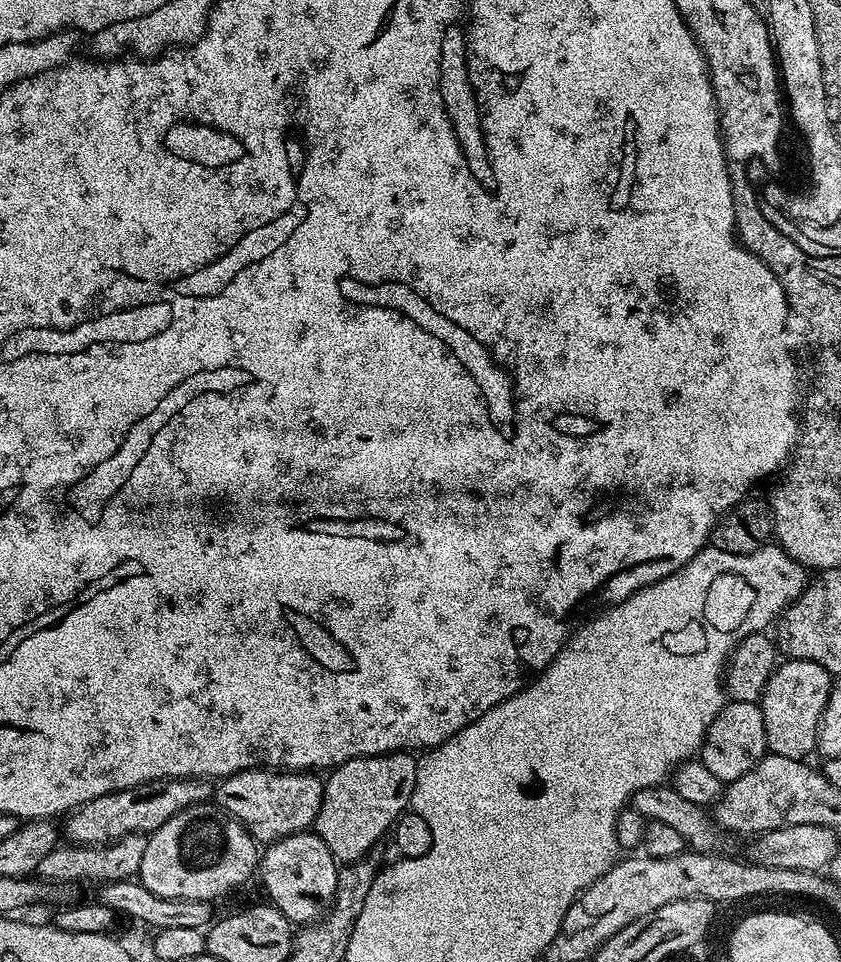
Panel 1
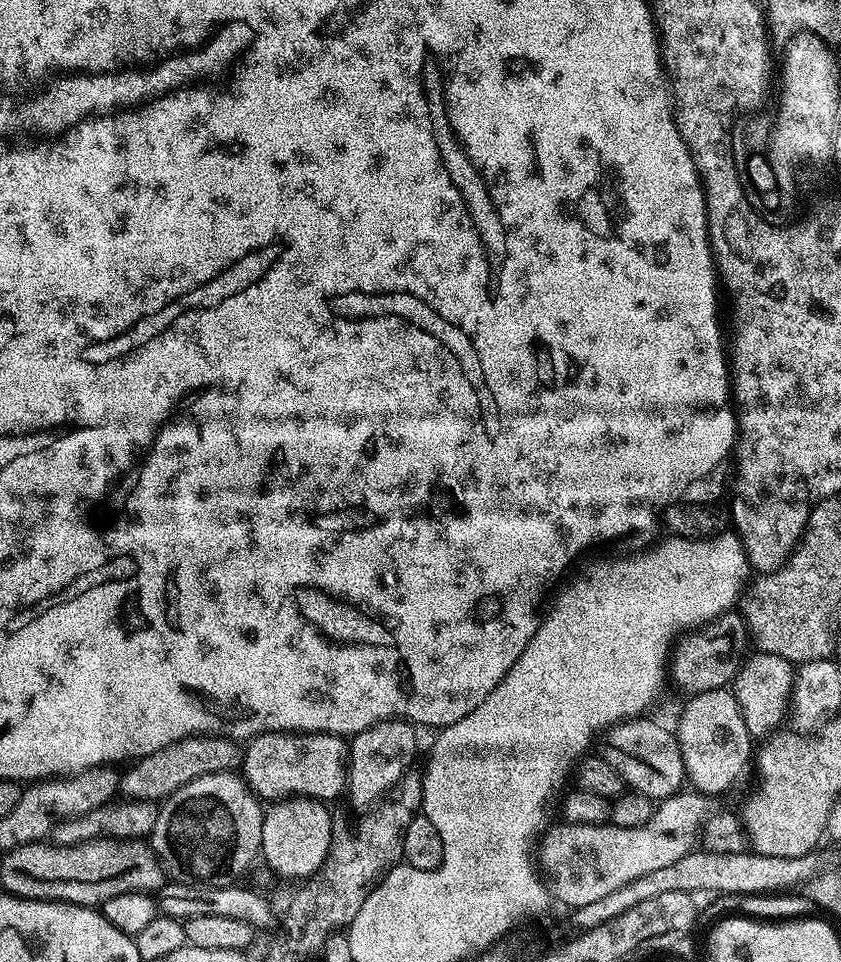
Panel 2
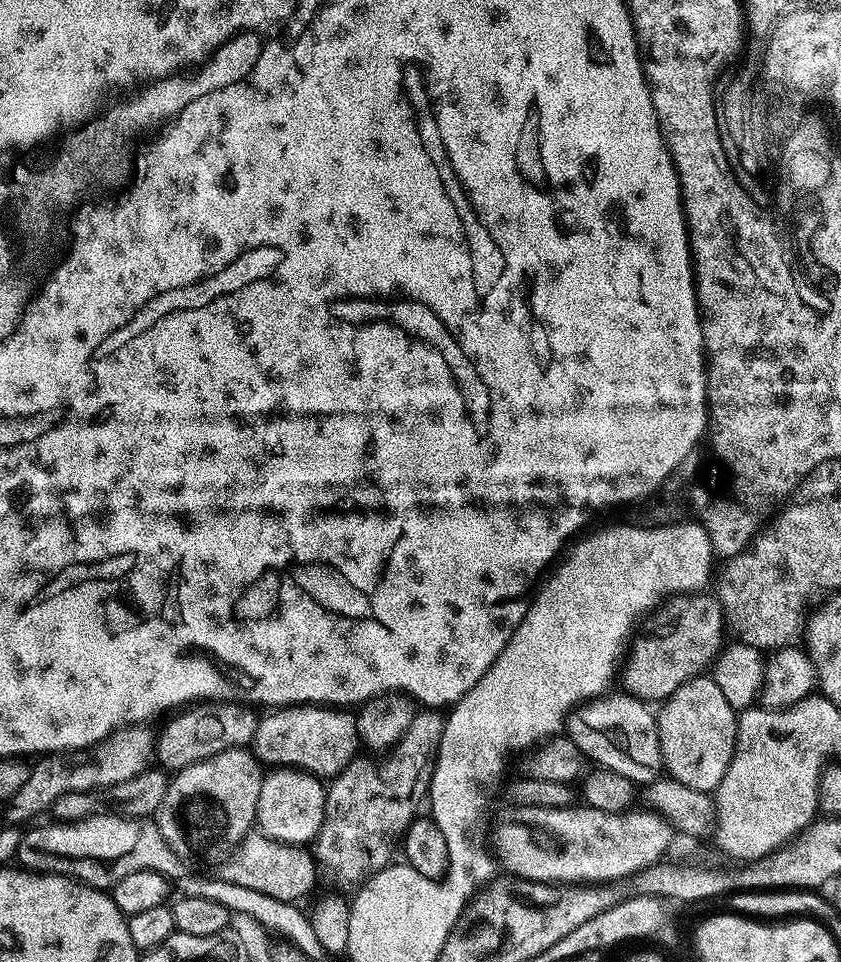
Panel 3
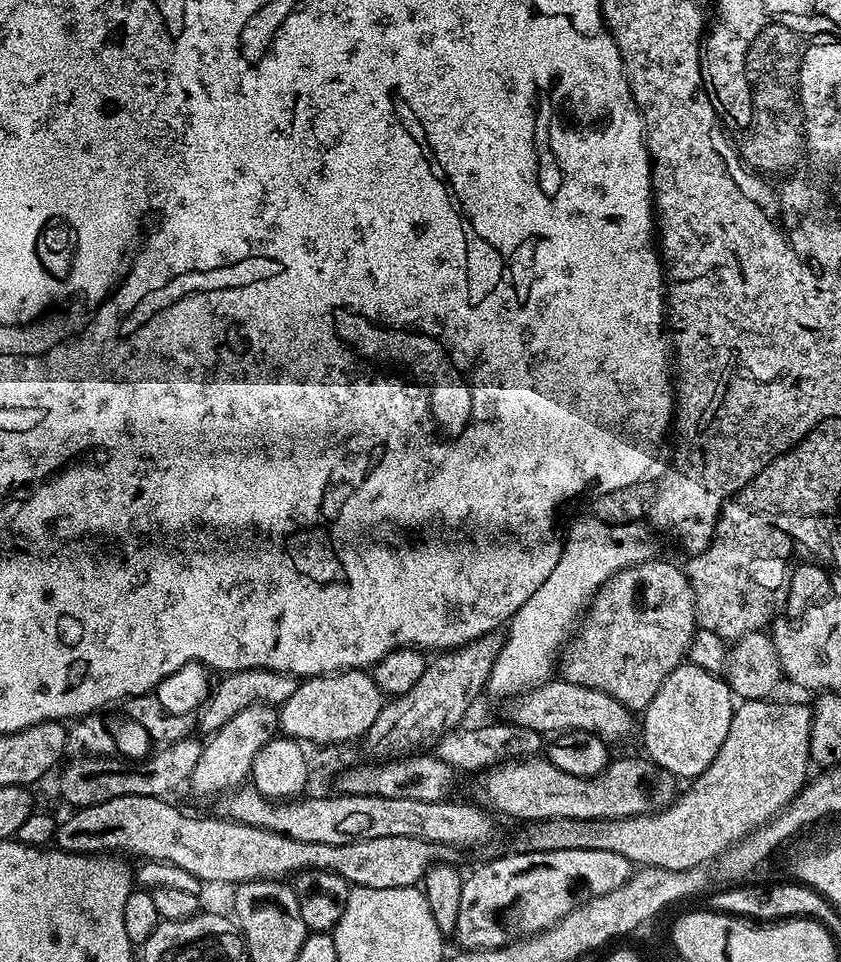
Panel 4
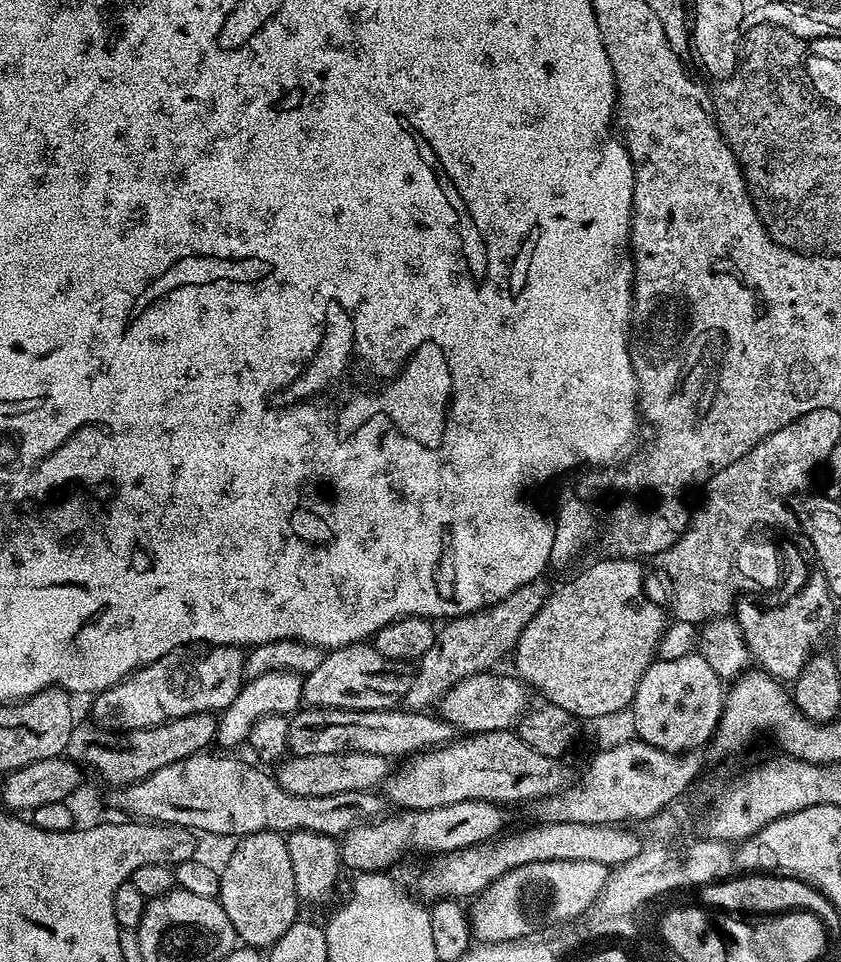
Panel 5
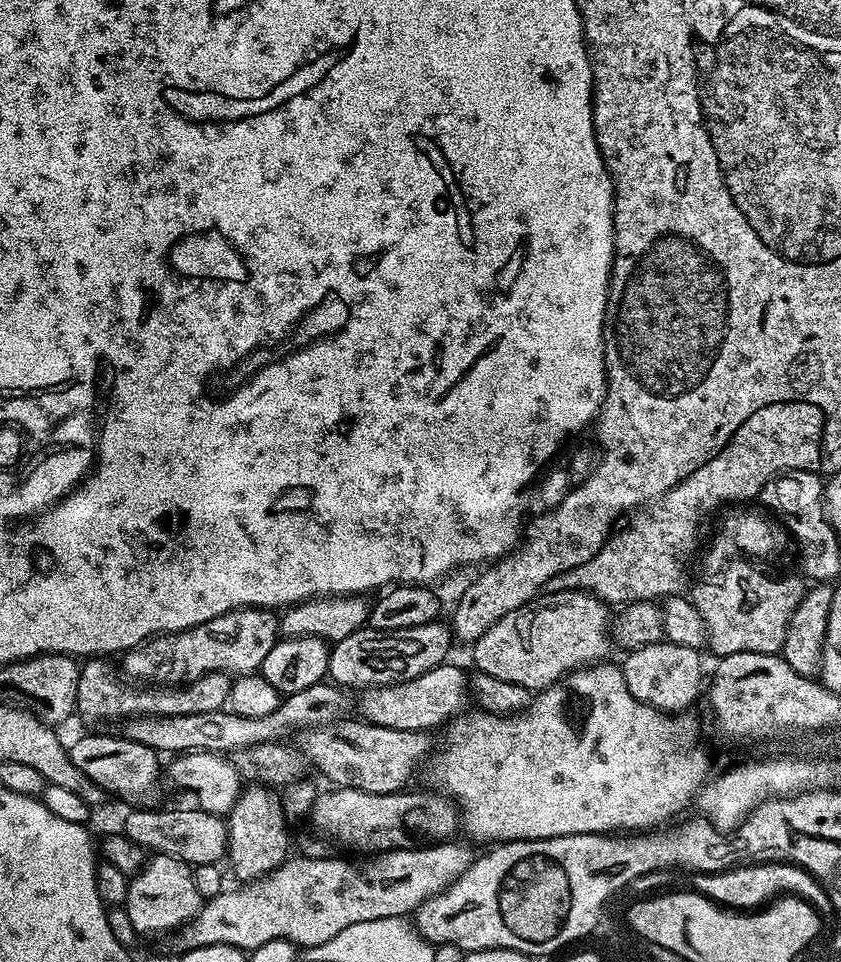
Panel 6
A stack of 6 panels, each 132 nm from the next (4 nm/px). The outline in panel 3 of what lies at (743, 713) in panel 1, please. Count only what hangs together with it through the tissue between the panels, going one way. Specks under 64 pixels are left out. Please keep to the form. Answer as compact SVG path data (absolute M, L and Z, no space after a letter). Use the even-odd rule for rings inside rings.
M708 674L698 675L678 686L659 708L656 725L660 728L660 759L667 775L694 790L715 793L736 749L737 709L730 706L726 694L718 690Z

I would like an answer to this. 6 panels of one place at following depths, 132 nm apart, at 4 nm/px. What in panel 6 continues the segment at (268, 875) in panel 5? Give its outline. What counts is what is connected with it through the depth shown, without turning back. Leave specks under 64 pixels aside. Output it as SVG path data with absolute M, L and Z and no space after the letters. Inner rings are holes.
M249 783L241 791L231 812L227 813L228 850L227 863L232 863L232 872L237 881L261 880L289 859L289 821L284 817L281 793L262 784Z

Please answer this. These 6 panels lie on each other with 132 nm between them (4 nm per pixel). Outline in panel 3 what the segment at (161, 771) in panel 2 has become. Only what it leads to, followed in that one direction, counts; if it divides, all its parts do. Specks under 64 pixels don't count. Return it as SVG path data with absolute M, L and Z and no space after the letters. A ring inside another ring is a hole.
M208 702L203 706L196 706L193 712L181 711L164 729L159 729L156 737L156 760L164 770L179 770L190 766L194 762L202 762L206 758L214 758L214 754L222 754L231 748L243 748L251 745L252 739L260 725L261 717L255 716L253 709L243 702Z

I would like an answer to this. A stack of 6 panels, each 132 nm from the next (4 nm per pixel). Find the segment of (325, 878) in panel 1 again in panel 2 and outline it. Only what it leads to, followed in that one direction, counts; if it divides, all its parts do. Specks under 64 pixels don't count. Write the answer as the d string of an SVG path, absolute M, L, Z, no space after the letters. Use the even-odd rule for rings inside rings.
M298 796L295 798L285 798L277 800L264 813L264 821L262 822L262 842L260 843L260 851L262 860L265 860L274 871L280 876L285 876L288 880L296 880L295 882L303 882L309 876L324 865L326 854L330 850L330 842L332 841L332 830L334 827L334 819L328 813L329 805L327 803L310 800L307 796Z

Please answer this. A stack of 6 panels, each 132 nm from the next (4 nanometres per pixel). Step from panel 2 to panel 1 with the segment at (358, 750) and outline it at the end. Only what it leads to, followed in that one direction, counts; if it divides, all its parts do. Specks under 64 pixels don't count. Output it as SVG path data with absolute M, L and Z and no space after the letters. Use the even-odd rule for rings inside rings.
M387 752L381 756L360 756L331 769L324 780L324 801L318 810L314 825L317 836L326 842L333 856L340 862L359 862L369 855L368 851L391 833L395 823L409 811L416 785L417 757L412 752Z

